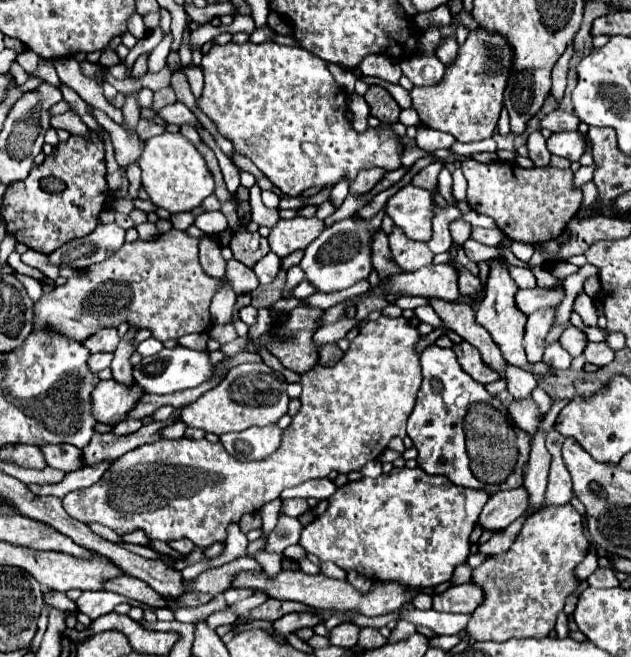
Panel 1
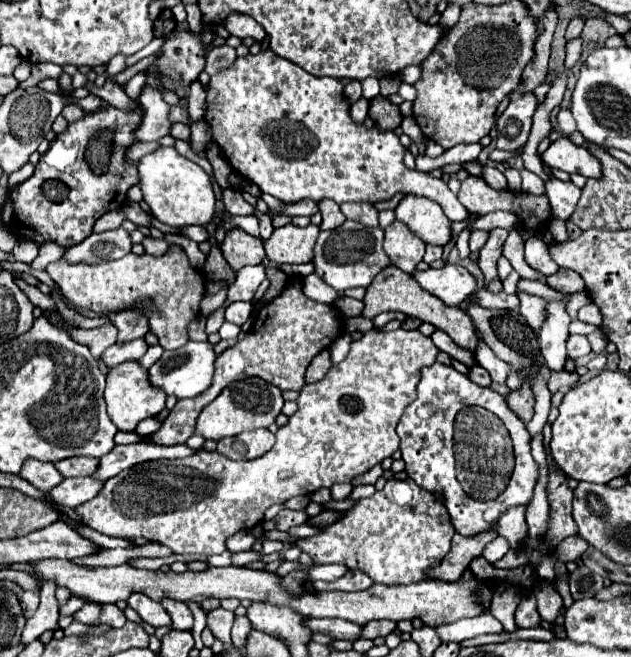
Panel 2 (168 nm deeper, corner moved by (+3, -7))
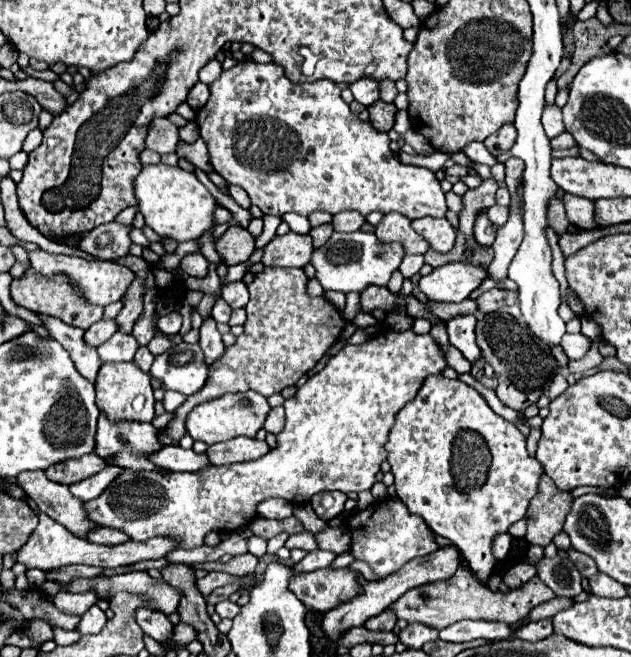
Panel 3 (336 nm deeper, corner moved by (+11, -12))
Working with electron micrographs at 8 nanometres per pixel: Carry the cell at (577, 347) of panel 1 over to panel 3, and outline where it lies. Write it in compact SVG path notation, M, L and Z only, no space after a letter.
M564 334L564 340L560 342L560 346L564 348L566 356L572 358L572 360L582 358L588 352L588 348L590 348L590 344L584 338L584 334Z

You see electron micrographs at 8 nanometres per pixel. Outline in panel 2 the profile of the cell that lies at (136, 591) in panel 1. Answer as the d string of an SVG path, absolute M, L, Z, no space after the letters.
M130 595L128 605L142 617L142 621L150 623L152 627L170 627L172 619L168 615L168 611L162 607L162 603L156 603L152 599L148 599L146 595Z

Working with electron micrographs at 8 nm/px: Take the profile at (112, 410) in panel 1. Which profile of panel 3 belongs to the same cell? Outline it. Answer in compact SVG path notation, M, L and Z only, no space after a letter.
M134 362L128 364L102 364L96 378L96 406L110 422L152 422L154 394L150 374L142 372Z

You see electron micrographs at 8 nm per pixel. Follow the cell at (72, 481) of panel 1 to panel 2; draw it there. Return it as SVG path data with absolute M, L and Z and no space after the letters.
M134 443L134 445L116 445L108 455L100 459L98 471L92 475L94 479L110 479L118 475L120 471L144 463L144 461L156 461L156 459L182 459L192 455L194 449L188 445L154 445L154 443Z

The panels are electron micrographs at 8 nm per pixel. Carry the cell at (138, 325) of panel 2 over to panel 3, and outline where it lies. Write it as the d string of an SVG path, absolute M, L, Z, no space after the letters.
M136 276L136 280L132 282L132 288L128 288L126 296L124 296L124 308L122 312L116 316L116 324L118 330L124 334L130 334L136 320L142 314L142 286L144 286L144 278Z

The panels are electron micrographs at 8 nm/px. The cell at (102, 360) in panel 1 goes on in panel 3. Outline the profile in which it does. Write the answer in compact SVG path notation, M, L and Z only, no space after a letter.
M116 332L110 340L98 346L98 354L102 362L130 362L138 350L138 342L130 334Z

